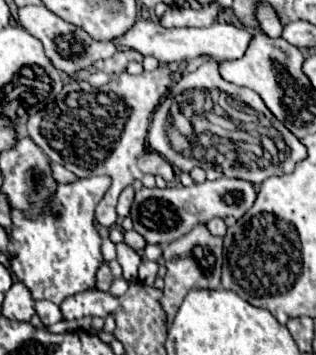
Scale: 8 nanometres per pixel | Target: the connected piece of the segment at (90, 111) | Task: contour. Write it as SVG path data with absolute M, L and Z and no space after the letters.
M164 66L156 68L154 72L142 72L138 76L130 76L128 72L124 72L118 78L110 80L102 88L94 88L86 80L72 82L72 84L66 84L62 88L62 92L56 96L56 100L48 108L38 110L28 120L30 138L44 150L44 154L52 162L62 164L64 168L72 170L78 178L110 176L112 184L110 184L108 192L104 194L102 202L96 206L96 220L106 228L110 228L112 224L118 222L118 215L116 208L114 208L118 194L126 186L130 186L136 178L142 178L144 174L158 174L166 182L174 180L174 170L172 170L170 162L160 162L160 156L148 148L148 140L146 140L148 138L148 126L150 126L150 120L152 120L152 112L158 106L160 98L166 94L170 82L172 82L170 70L164 68Z

